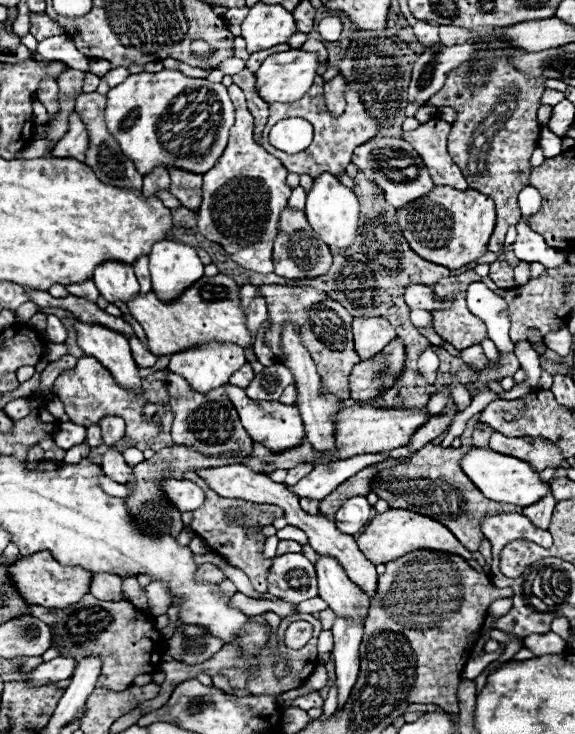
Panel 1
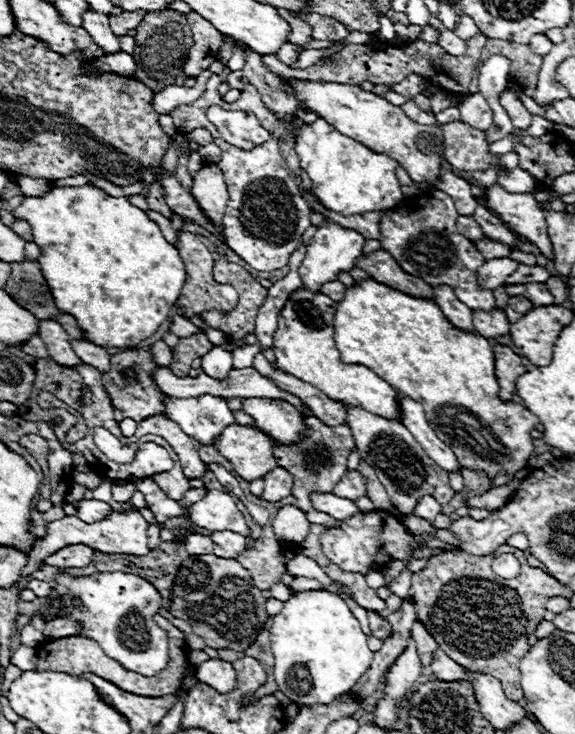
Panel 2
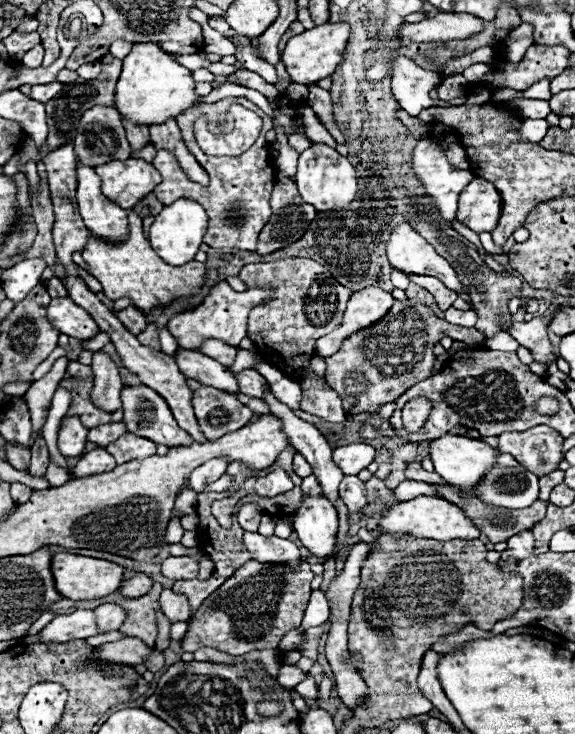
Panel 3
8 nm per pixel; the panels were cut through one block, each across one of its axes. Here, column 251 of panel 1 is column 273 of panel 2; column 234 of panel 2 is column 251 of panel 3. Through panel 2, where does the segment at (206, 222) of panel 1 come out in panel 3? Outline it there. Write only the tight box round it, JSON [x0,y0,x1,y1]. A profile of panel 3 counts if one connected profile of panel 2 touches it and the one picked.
[152,96,276,252]

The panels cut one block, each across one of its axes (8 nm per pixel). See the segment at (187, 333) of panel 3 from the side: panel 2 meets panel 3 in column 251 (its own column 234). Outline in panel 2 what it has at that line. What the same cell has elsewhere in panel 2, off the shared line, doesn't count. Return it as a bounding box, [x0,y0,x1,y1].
[178,232,238,320]

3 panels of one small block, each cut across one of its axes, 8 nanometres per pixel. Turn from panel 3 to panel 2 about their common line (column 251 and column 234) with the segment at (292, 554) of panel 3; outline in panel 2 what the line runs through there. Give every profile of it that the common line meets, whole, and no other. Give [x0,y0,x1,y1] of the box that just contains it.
[210,530,246,558]

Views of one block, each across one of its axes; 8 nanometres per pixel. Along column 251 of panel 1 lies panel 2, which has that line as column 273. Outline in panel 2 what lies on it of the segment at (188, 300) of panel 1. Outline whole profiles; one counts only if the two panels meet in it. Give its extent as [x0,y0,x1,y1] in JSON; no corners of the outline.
[274,288,398,420]

